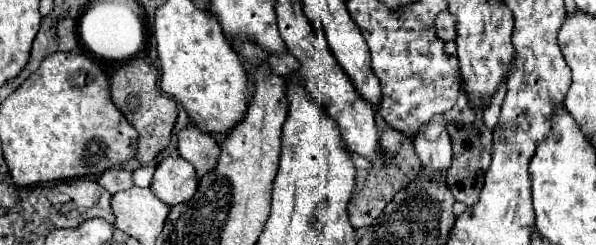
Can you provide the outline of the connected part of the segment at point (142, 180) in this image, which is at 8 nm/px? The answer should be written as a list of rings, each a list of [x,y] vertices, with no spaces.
[[[142,165],[140,169],[136,169],[136,171],[132,173],[134,185],[138,185],[138,187],[150,187],[152,175],[154,175],[154,167],[152,167],[152,165]]]

